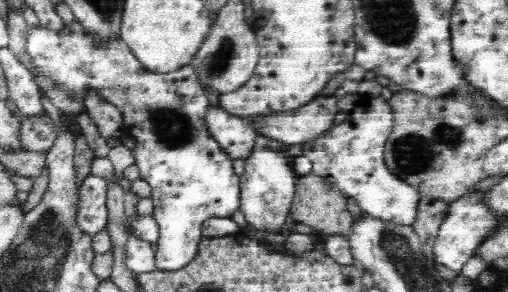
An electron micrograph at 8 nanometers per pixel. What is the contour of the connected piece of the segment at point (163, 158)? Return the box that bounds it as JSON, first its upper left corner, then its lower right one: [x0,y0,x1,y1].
[26,17,240,272]

